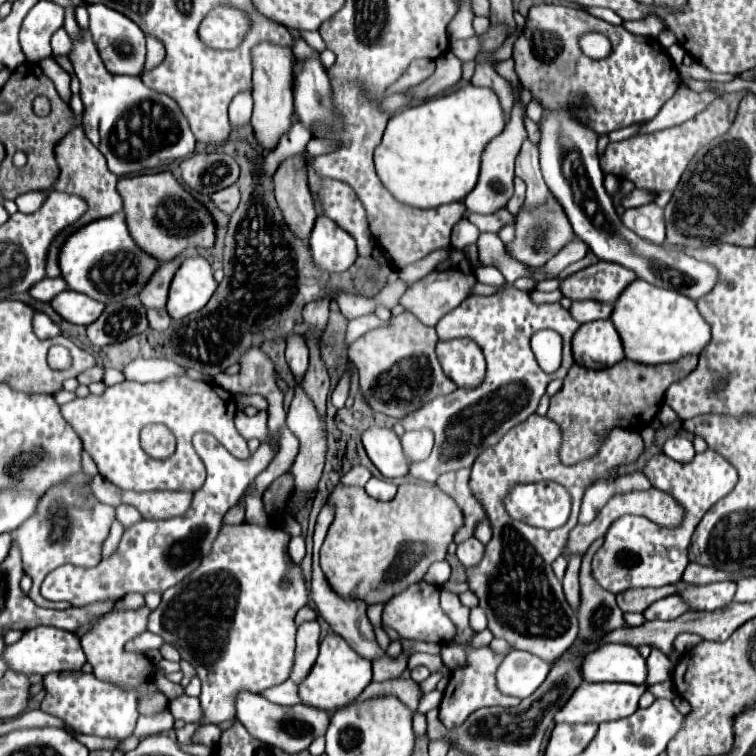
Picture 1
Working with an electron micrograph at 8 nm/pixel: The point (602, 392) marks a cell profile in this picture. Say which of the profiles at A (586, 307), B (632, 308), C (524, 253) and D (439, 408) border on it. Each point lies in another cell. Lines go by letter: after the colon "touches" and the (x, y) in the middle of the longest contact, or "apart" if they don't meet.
A: apart
B: touches (661, 363)
C: apart
D: touches (568, 371)

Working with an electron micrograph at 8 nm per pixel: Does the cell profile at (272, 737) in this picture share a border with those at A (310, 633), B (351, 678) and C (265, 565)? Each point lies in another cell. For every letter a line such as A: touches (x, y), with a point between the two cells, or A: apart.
A: apart
B: touches (315, 707)
C: touches (237, 694)

